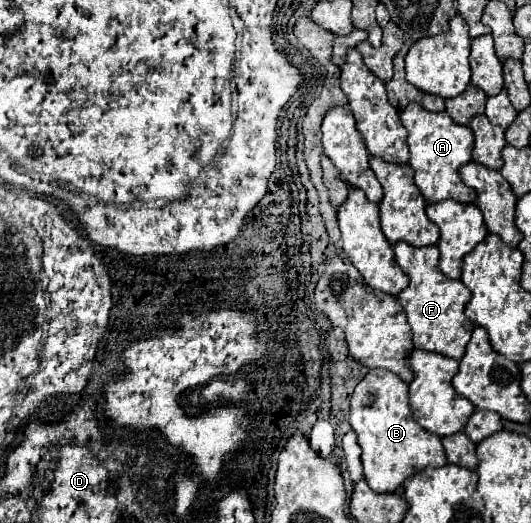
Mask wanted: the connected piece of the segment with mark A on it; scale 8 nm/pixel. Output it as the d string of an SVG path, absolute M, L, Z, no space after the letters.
M410 105L406 111L400 111L400 121L408 131L408 149L410 149L410 165L414 169L414 183L428 203L440 203L444 199L454 199L458 203L476 203L476 191L466 187L460 179L458 169L472 161L474 135L470 127L462 127L444 113L432 113L424 107Z

